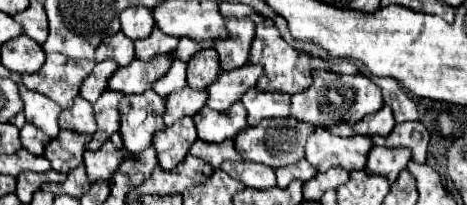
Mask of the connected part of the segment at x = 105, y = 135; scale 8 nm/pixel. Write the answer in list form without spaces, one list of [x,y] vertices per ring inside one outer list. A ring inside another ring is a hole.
[[[107,89],[105,93],[101,93],[97,103],[93,105],[97,131],[93,133],[93,139],[87,143],[87,151],[97,151],[119,129],[117,105],[119,105],[121,99],[123,99],[123,93]]]

